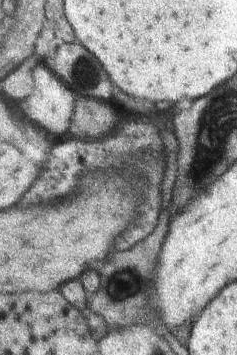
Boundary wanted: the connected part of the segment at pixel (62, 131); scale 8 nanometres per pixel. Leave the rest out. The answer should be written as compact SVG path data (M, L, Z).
M40 62L33 68L32 76L35 82L34 92L24 100L18 110L30 122L50 132L56 139L64 139L73 132L72 117L75 113L78 96L75 92L46 64Z

